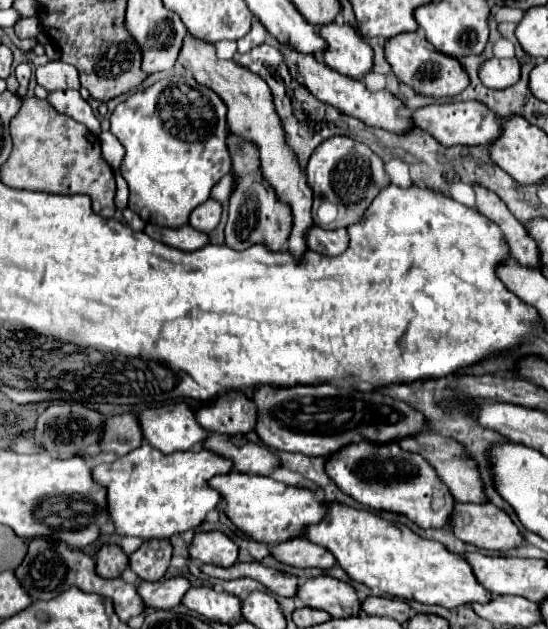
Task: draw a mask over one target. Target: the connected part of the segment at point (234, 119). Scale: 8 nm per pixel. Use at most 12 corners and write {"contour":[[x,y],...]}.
{"contour":[[185,36],[177,62],[227,104],[229,132],[259,148],[293,210],[287,248],[307,250],[313,194],[271,92],[211,42]]}

